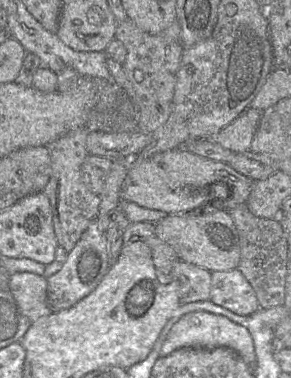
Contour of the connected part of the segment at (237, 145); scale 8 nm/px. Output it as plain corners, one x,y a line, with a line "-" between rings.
248,107
212,138
222,147
234,153
242,153
250,150
262,112
258,109

